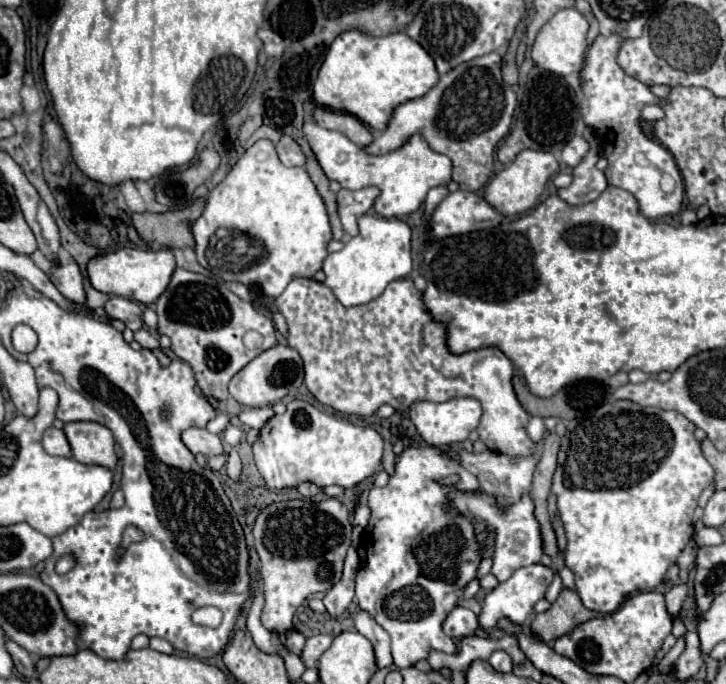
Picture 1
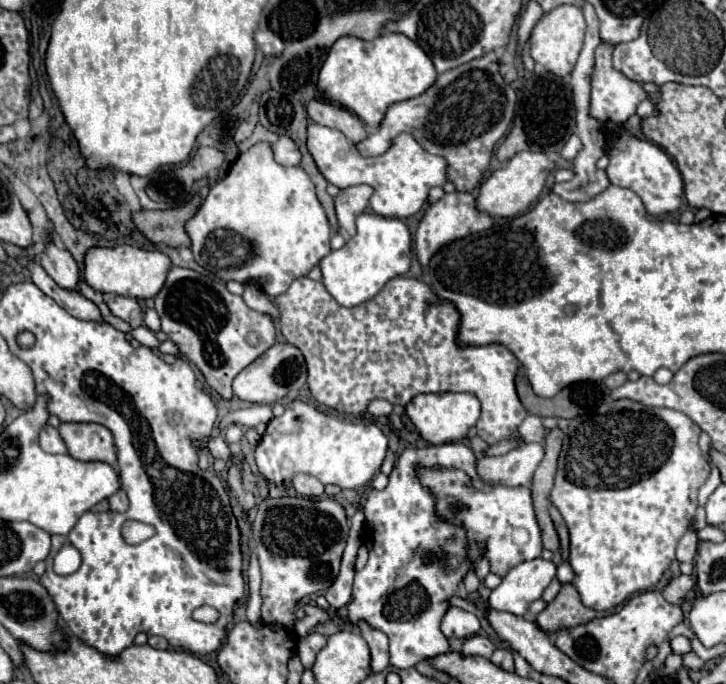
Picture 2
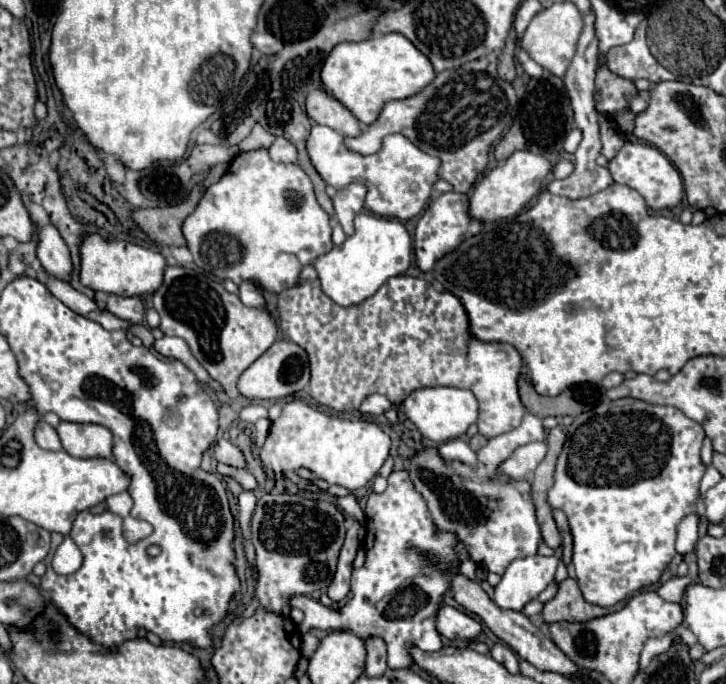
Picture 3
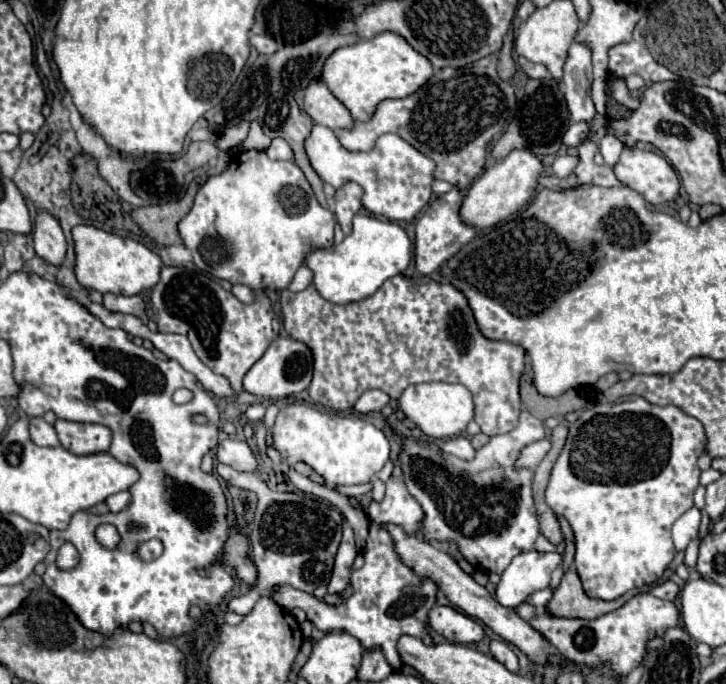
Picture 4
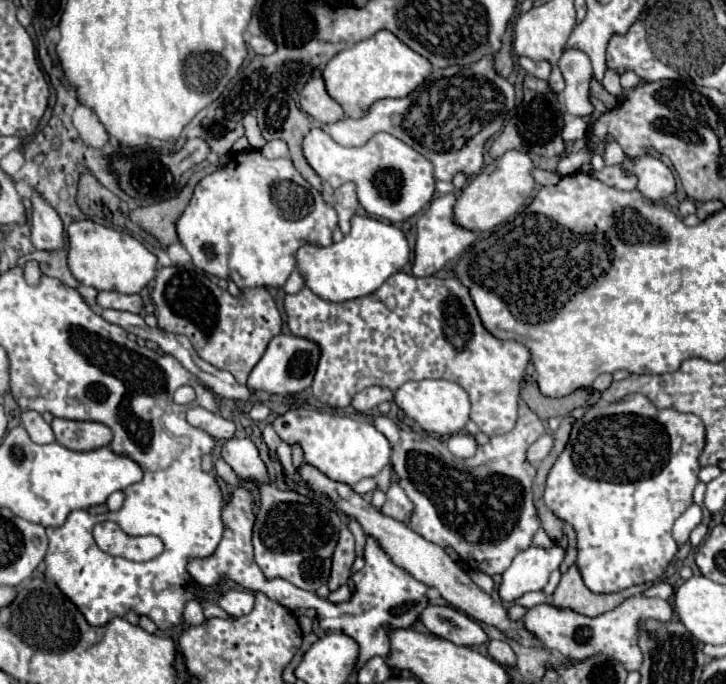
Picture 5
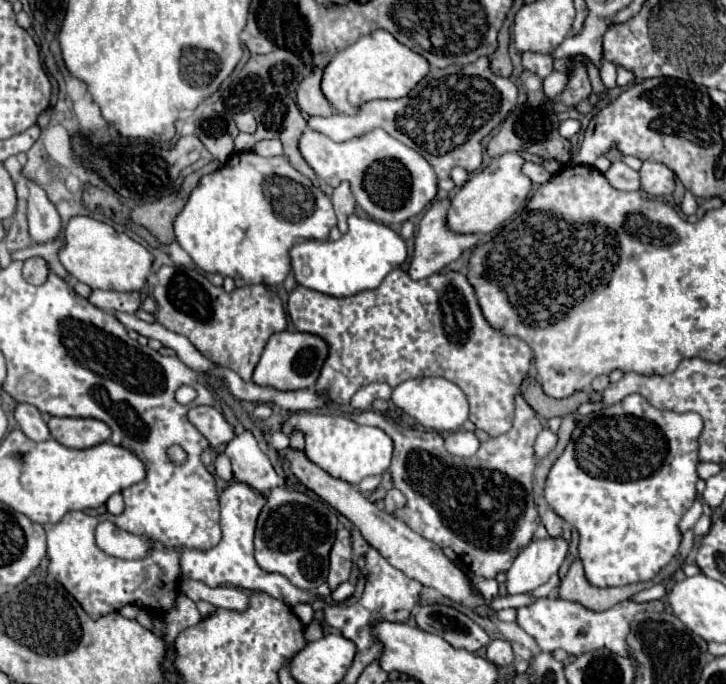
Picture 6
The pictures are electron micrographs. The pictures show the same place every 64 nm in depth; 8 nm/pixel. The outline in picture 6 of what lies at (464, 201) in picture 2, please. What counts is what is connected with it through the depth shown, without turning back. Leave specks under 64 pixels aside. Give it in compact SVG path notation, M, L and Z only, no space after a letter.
M448 200L434 202L432 208L420 220L418 236L414 240L414 256L412 256L410 268L408 268L408 276L412 280L422 280L422 278L428 278L428 276L440 272L444 266L448 266L456 258L460 258L464 250L470 250L478 244L478 236L474 236L474 234L456 234L456 232L450 232L446 228L446 210L448 210Z

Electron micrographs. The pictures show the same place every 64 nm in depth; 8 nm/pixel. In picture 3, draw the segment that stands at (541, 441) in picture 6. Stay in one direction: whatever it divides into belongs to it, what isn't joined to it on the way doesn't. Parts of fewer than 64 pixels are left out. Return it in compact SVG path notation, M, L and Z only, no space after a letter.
M530 442L520 446L506 462L500 464L500 470L510 478L530 478L536 466L546 456L546 442Z

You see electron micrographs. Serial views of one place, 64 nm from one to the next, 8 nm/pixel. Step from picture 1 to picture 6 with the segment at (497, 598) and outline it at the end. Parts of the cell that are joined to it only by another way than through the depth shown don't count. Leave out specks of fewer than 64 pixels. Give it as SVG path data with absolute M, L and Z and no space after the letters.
M558 536L534 538L514 560L512 568L506 572L508 594L524 594L540 584L548 582L552 574L558 572L568 552L568 542Z

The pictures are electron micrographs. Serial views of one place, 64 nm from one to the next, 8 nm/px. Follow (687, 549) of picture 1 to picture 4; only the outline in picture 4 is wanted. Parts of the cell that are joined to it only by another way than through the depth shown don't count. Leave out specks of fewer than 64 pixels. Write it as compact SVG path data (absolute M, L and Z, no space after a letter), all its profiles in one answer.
M694 506L694 508L690 508L688 512L684 512L684 514L676 520L676 524L672 526L674 546L676 546L678 550L686 550L688 542L698 536L698 528L700 528L700 510Z

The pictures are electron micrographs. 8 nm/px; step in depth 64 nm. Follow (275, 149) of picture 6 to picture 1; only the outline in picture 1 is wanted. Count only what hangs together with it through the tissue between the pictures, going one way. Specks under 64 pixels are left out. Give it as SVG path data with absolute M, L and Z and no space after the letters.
M282 136L280 142L276 144L276 150L278 150L278 158L284 166L304 166L304 162L306 162L304 152L290 136Z

